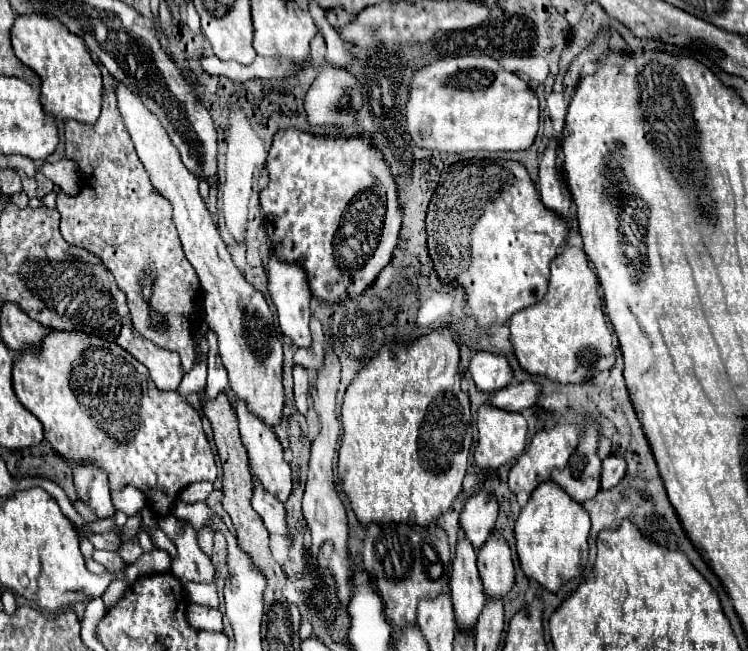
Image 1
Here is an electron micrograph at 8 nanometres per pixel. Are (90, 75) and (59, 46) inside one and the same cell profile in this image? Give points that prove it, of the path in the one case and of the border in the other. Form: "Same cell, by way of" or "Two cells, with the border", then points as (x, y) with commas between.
Same cell, by way of (80, 54)

